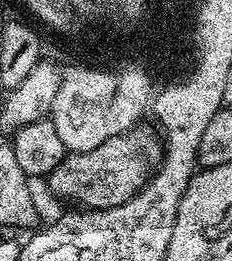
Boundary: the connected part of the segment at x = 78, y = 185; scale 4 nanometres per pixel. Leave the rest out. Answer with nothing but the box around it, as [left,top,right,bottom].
[48,134,148,210]

